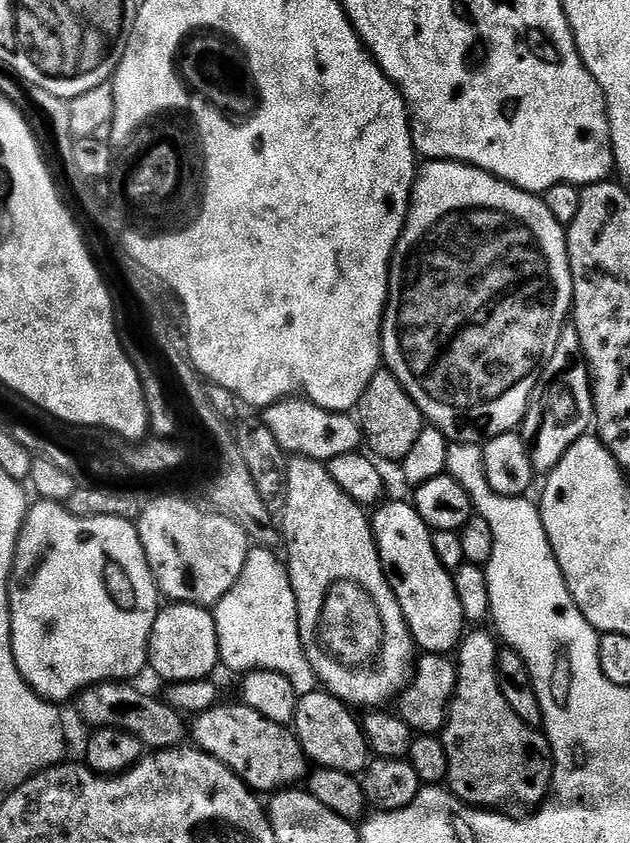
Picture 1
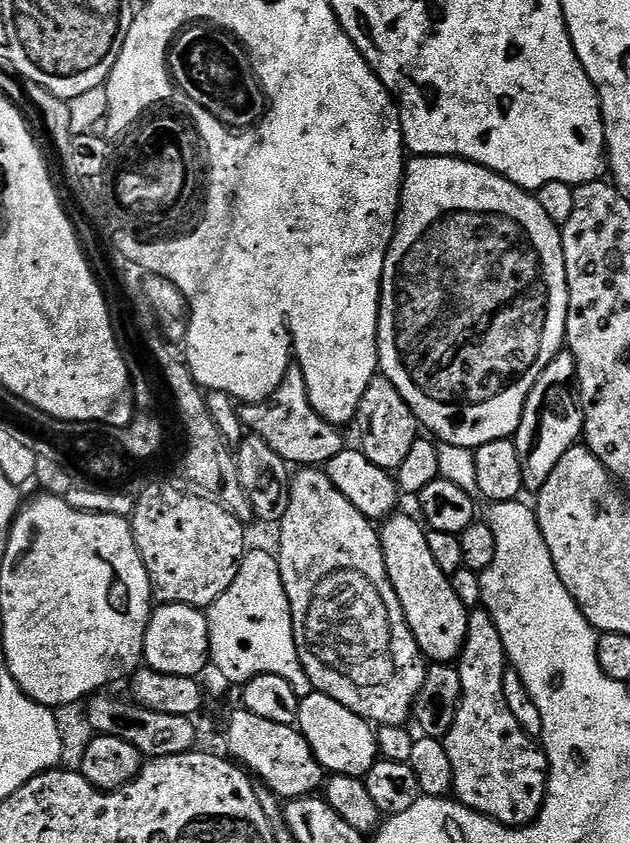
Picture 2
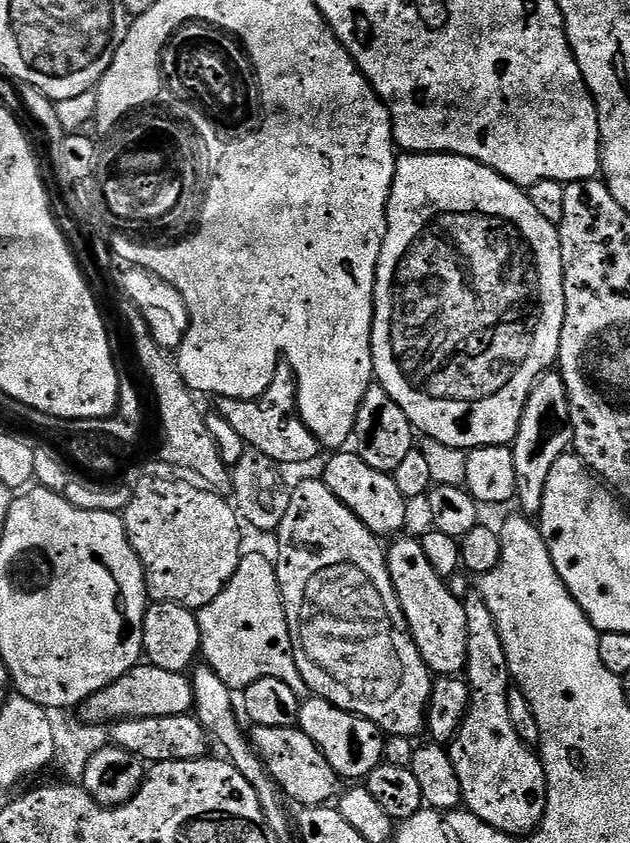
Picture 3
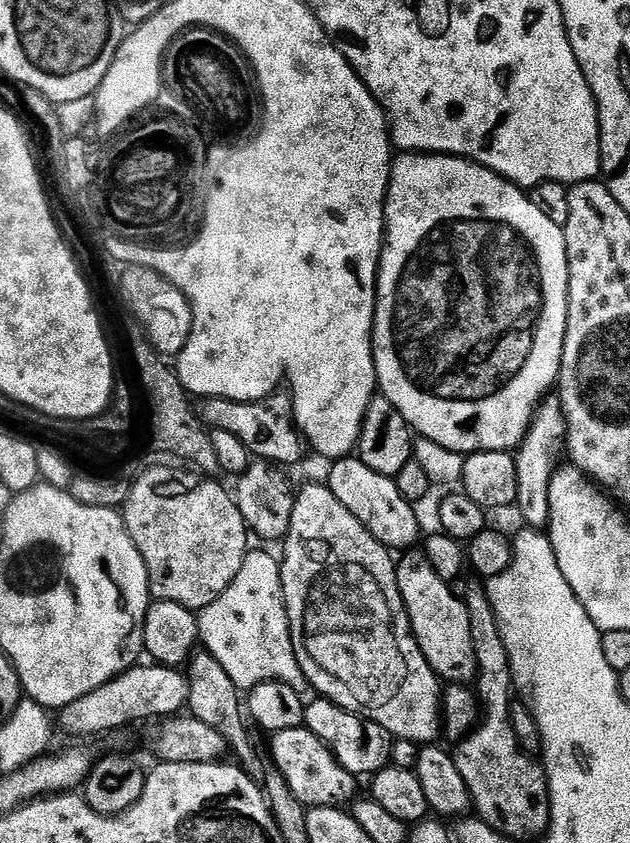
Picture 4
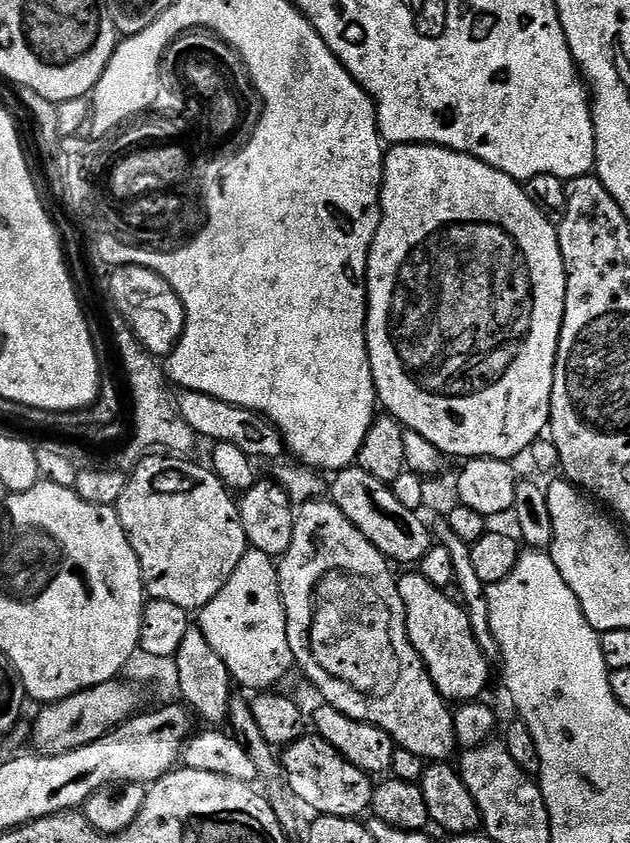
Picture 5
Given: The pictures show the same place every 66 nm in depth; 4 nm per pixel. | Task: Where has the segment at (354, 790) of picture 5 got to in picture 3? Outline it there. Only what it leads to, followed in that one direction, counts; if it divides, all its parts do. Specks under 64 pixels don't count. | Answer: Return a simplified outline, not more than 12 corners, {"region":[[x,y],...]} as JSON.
{"region":[[299,726],[250,739],[294,803],[331,805],[341,777]]}

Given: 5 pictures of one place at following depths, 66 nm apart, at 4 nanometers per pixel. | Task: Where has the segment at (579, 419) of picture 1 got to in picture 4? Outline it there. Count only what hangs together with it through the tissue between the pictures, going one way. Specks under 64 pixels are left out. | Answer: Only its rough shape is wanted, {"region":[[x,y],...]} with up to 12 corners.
{"region":[[560,397],[540,402],[515,449],[515,511],[547,529],[556,448],[568,434]]}

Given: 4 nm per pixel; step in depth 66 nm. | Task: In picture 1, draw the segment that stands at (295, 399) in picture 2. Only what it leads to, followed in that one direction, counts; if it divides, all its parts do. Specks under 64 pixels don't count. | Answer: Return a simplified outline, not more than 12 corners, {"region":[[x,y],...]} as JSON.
{"region":[[281,398],[262,419],[286,454],[329,462],[357,451],[352,412]]}

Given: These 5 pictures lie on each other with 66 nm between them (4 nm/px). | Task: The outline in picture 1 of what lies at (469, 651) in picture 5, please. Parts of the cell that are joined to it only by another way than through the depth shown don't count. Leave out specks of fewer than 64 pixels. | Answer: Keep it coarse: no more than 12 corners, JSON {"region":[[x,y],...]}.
{"region":[[415,510],[371,513],[415,647],[466,635],[453,573]]}

